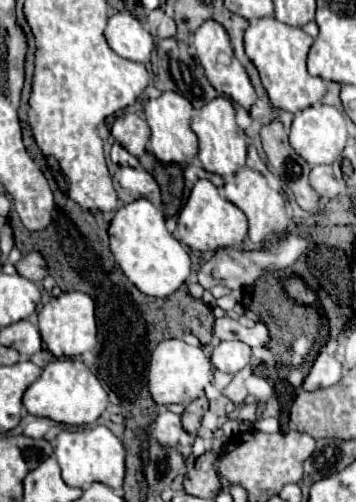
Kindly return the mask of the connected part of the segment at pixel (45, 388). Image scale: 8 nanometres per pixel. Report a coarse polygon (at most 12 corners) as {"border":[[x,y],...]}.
{"border":[[56,358],[24,406],[68,426],[94,424],[108,394],[80,358]]}

